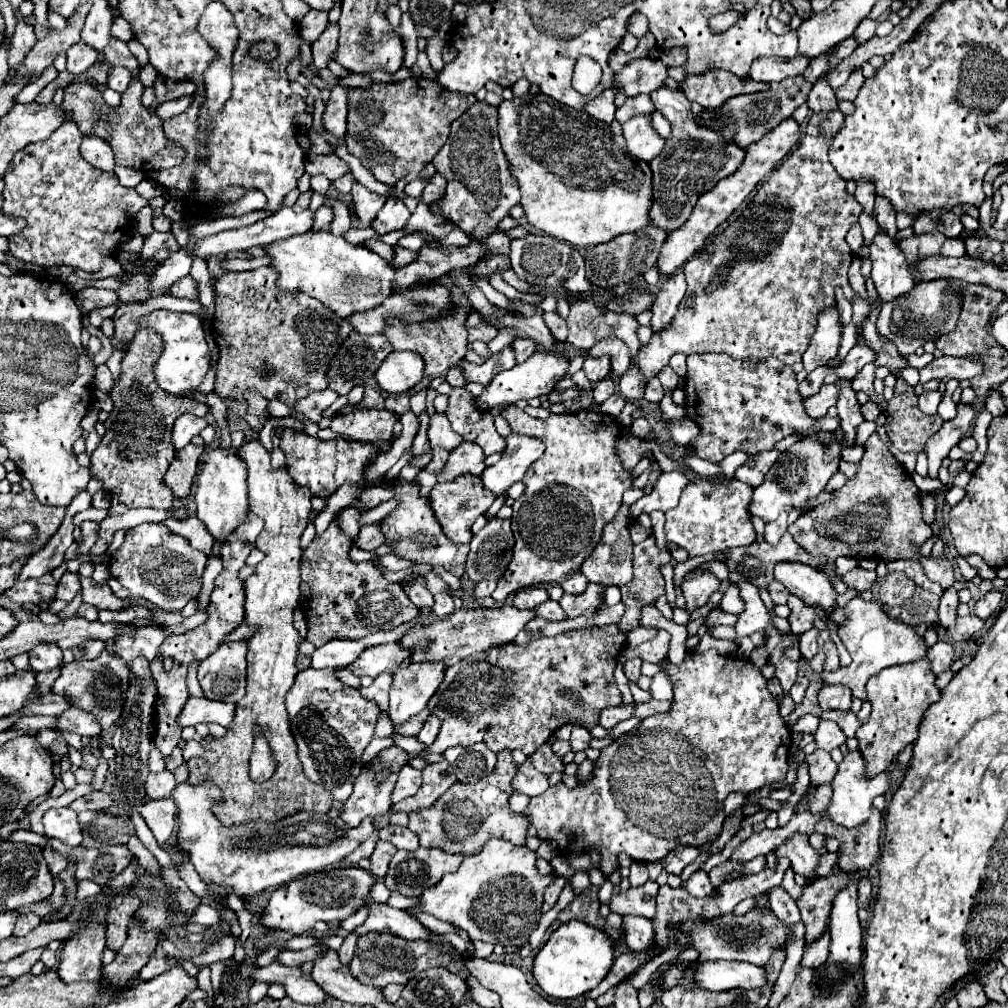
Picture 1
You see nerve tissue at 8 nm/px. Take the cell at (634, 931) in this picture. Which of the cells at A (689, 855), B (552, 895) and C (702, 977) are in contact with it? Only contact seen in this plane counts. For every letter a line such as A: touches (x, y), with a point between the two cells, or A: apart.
A: apart
B: apart
C: apart

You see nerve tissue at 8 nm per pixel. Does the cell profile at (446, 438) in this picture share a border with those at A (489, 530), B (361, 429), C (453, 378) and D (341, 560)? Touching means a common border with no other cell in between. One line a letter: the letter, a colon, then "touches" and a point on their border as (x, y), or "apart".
A: apart
B: apart
C: apart
D: apart

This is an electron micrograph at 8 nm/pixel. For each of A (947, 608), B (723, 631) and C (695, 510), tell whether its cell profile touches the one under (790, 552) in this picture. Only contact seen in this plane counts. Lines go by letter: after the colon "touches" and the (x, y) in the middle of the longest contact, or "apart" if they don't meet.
A: apart
B: apart
C: touches (737, 546)

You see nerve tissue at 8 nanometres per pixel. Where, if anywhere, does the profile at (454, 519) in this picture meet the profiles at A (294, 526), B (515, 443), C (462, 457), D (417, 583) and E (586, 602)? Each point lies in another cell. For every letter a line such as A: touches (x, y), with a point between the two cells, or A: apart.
A: apart
B: touches (486, 489)
C: touches (459, 476)
D: apart
E: apart

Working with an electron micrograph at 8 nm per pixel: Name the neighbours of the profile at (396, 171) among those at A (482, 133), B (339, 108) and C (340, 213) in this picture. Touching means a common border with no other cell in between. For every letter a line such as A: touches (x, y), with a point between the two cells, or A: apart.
A: touches (450, 128)
B: touches (347, 112)
C: apart

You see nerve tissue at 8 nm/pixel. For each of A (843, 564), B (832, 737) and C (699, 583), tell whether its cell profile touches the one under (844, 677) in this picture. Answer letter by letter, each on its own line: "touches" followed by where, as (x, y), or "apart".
A: apart
B: apart
C: apart

